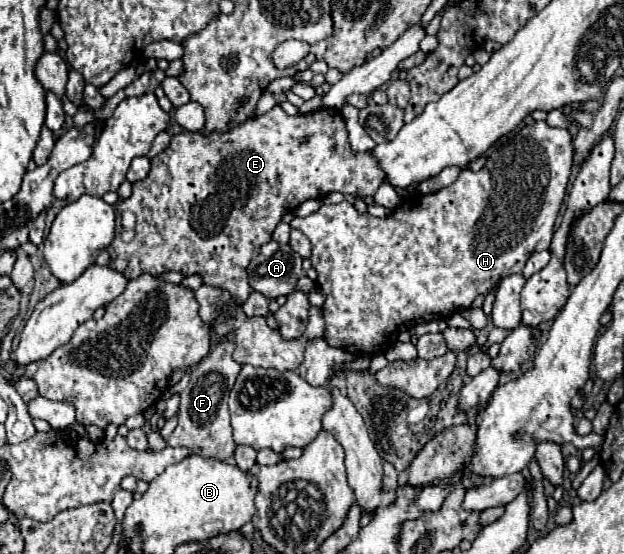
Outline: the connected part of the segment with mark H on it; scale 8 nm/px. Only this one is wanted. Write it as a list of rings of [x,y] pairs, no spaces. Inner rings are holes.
[[[536,120],[534,124],[526,124],[522,130],[520,130],[522,136],[512,136],[508,140],[508,144],[504,144],[500,150],[502,152],[496,152],[492,150],[488,154],[488,162],[484,164],[482,170],[478,172],[472,172],[472,170],[462,170],[458,180],[434,194],[418,194],[418,196],[412,196],[412,198],[406,198],[404,204],[392,214],[392,216],[386,216],[386,218],[376,218],[376,216],[370,216],[368,212],[358,212],[352,204],[348,204],[346,200],[340,202],[340,204],[322,204],[322,208],[310,216],[294,216],[294,220],[290,222],[292,228],[298,228],[304,232],[304,236],[312,242],[312,266],[316,268],[318,272],[318,280],[316,284],[320,286],[320,292],[324,294],[324,304],[322,304],[322,314],[324,314],[324,320],[326,320],[326,342],[334,348],[342,348],[354,356],[372,356],[372,354],[382,354],[386,350],[390,350],[394,346],[394,340],[398,338],[400,332],[420,324],[420,322],[428,322],[428,320],[434,320],[434,318],[440,318],[440,310],[442,310],[442,318],[448,318],[452,316],[454,312],[458,312],[460,308],[468,308],[474,298],[478,294],[488,294],[490,290],[498,288],[498,284],[502,282],[502,278],[510,276],[510,274],[520,274],[526,260],[538,250],[538,244],[540,244],[540,250],[548,250],[550,248],[550,240],[552,240],[552,234],[554,234],[554,222],[556,222],[556,216],[560,212],[560,206],[564,202],[564,196],[566,196],[566,186],[568,186],[568,178],[570,178],[570,168],[572,168],[572,136],[566,128],[550,128],[546,124],[546,120]]]

